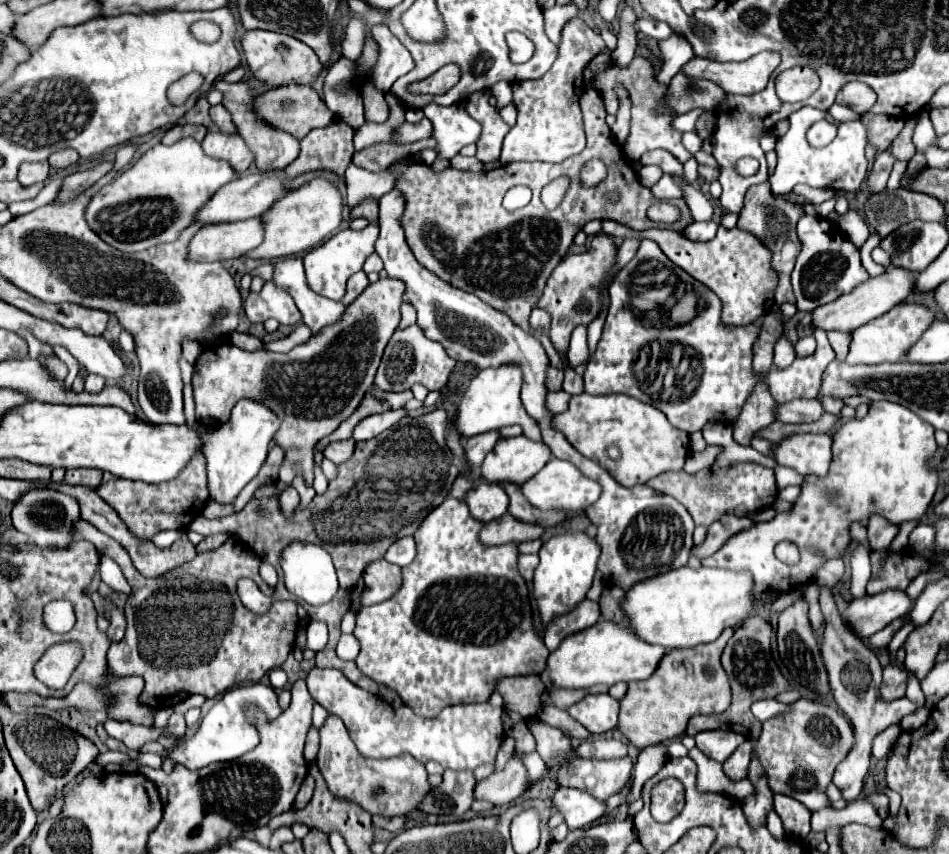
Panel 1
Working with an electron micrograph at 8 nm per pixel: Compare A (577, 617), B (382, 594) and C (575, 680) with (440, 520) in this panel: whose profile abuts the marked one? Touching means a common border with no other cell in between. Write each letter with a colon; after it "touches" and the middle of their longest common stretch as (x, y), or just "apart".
A: touches (545, 644)
B: touches (390, 596)
C: touches (546, 663)

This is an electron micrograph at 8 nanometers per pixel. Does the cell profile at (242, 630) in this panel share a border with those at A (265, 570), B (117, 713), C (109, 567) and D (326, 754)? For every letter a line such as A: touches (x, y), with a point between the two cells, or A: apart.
A: touches (262, 578)
B: touches (141, 691)
C: touches (119, 568)
D: apart

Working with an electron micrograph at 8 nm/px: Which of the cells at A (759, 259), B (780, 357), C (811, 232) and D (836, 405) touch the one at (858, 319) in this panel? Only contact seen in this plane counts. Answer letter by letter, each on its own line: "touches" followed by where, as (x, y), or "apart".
A: apart
B: apart
C: touches (842, 294)
D: apart

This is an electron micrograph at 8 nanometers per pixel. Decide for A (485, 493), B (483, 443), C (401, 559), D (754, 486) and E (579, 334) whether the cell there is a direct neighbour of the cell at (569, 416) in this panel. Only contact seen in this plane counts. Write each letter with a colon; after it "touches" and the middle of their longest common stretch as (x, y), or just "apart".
A: apart
B: apart
C: apart
D: touches (669, 470)
E: apart

